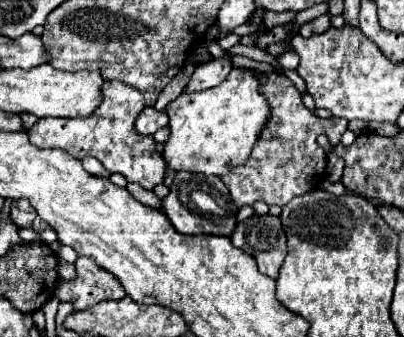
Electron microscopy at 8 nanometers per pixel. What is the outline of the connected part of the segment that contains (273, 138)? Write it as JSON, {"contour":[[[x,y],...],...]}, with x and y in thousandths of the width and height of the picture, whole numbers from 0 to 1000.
{"contour":[[[661,214],[646,220],[646,243],[646,267],[671,309],[671,356],[641,404],[641,421],[631,427],[616,475],[547,528],[592,617],[621,611],[636,593],[651,593],[666,611],[705,611],[730,582],[780,564],[804,528],[809,499],[809,457],[785,427],[785,404],[804,398],[817,427],[829,433],[861,383],[864,359],[854,350],[790,350],[770,326],[760,326],[730,249],[715,231]]]}

